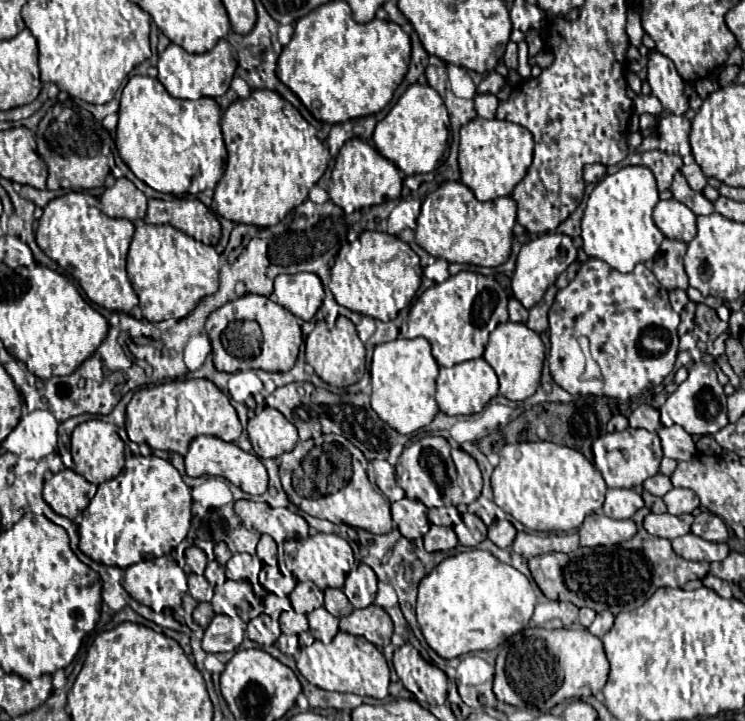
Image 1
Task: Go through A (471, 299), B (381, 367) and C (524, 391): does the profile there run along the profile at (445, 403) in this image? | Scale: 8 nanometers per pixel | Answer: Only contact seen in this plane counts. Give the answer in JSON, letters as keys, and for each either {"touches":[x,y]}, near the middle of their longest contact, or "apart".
{"A":{"touches":[460,362]},"B":{"touches":[434,389]},"C":{"touches":[495,373]}}

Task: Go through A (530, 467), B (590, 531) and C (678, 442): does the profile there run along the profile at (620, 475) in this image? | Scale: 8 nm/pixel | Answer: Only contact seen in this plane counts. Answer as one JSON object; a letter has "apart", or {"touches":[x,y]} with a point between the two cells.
{"A":{"touches":[600,473]},"B":"apart","C":{"touches":[660,443]}}

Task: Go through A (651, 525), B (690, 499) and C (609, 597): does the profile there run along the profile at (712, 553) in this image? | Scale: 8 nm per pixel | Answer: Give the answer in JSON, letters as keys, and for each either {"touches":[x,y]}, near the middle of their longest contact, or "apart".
{"A":{"touches":[681,535]},"B":"apart","C":{"touches":[686,558]}}

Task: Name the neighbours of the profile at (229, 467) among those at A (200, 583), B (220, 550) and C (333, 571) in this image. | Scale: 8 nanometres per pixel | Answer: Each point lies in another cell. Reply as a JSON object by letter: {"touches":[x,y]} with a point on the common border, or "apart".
{"A":"apart","B":"apart","C":"apart"}

